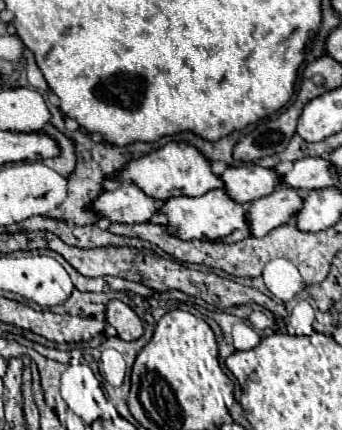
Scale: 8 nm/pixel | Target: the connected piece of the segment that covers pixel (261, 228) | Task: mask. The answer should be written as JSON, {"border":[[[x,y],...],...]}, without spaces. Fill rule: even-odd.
{"border":[[[277,186],[269,196],[253,200],[247,210],[247,226],[251,226],[251,236],[263,238],[269,230],[289,222],[299,208],[299,190],[287,186]]]}

